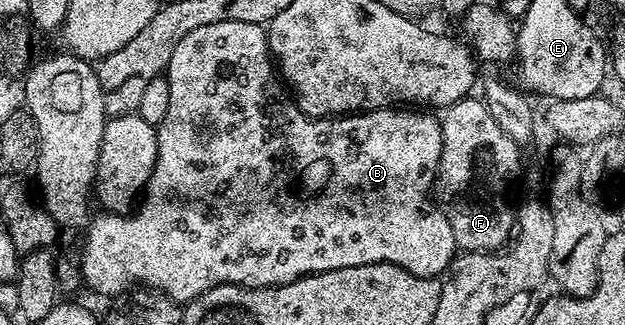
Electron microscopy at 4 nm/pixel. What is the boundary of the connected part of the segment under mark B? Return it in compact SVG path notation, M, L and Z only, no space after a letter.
M217 21L213 25L201 25L201 29L193 29L193 33L189 33L189 37L181 37L181 41L177 41L177 45L169 57L169 65L165 72L165 78L169 85L169 110L165 112L165 117L157 124L157 161L155 162L151 179L146 185L145 194L142 196L141 206L134 213L128 213L126 215L113 215L110 213L96 214L85 228L85 234L87 236L83 239L83 252L80 253L79 259L77 258L77 266L82 282L84 284L88 283L97 294L123 295L130 287L135 287L138 283L144 283L147 286L145 288L150 289L152 292L167 295L175 303L186 305L191 300L198 298L199 295L205 294L206 291L212 290L215 287L221 287L226 283L232 283L235 287L250 287L252 289L257 287L283 287L287 283L292 283L303 278L305 275L320 275L333 269L349 269L350 267L373 265L374 263L392 263L409 273L420 275L426 279L442 276L450 268L457 254L453 229L449 225L447 214L443 212L442 207L433 198L435 170L439 168L439 157L441 155L441 145L443 144L443 125L436 116L435 119L431 116L434 114L428 113L423 109L380 109L377 111L352 113L342 117L311 119L299 108L298 103L285 90L284 84L277 74L276 64L273 62L271 47L267 43L266 30L260 24L250 23L249 21Z

